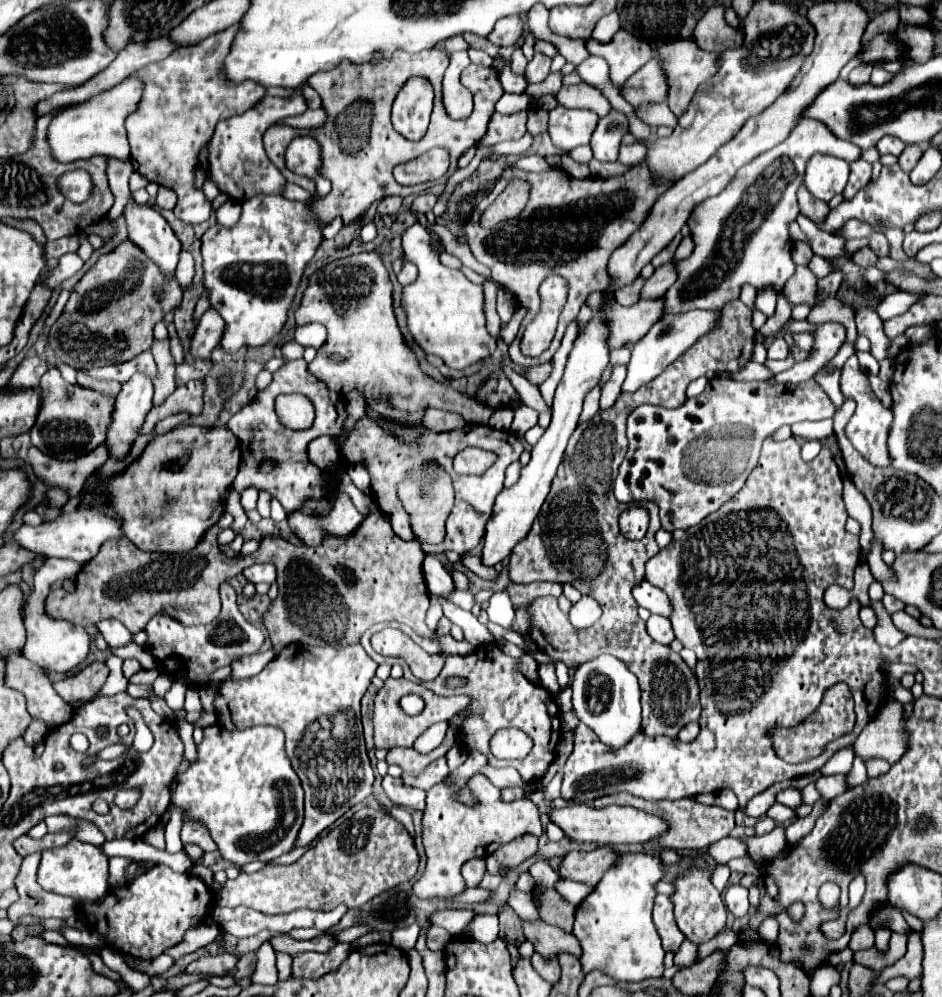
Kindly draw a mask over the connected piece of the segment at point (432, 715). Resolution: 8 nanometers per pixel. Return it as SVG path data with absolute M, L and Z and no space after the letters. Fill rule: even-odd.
M388 677L384 681L384 687L378 691L376 695L376 707L374 707L374 743L376 743L376 749L392 749L392 747L412 747L412 743L432 725L432 723L438 723L442 721L442 717L438 717L438 709L436 709L436 703L438 701L460 701L462 699L462 709L468 707L468 697L466 695L458 695L458 697L438 697L434 695L432 691L428 691L426 687L422 685L416 685L412 681L406 681L404 677L402 679L392 679ZM406 693L418 693L426 707L424 711L418 715L418 717L406 717L406 713L402 711L400 707L400 697L404 697Z

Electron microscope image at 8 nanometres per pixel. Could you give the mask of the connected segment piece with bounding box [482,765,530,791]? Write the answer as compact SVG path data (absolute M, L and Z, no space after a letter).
M486 765L484 769L482 769L482 773L496 785L496 787L500 787L500 789L504 789L504 787L514 787L514 785L518 785L518 787L524 787L524 791L528 791L530 789L530 785L528 783L524 783L522 779L520 779L520 775L518 775L518 771L514 769L514 767L506 767L506 769L494 769L494 767L490 767L490 765Z

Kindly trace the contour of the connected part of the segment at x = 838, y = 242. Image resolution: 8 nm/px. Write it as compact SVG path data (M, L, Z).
M802 213L798 215L796 221L798 221L800 229L812 239L812 251L816 255L822 255L826 259L830 259L830 257L852 259L852 253L846 253L846 239L840 239L840 237L834 237L832 233L820 231L812 221L802 217Z

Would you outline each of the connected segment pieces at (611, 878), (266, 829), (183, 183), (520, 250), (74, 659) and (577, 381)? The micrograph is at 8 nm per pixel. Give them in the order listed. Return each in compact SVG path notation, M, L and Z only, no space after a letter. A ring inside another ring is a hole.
M620 853L600 883L576 907L574 935L582 945L584 973L600 969L618 981L642 981L664 973L664 949L652 923L656 883L664 877L664 865L650 853Z
M220 725L204 729L204 741L198 745L198 761L180 773L172 785L172 803L188 809L186 821L196 817L212 833L222 857L234 865L250 861L272 861L294 847L304 819L304 791L290 759L284 751L284 733L278 727L258 725L244 731L228 731Z
M240 23L200 41L196 45L180 47L168 59L164 59L160 63L152 63L152 65L140 69L136 75L132 75L136 79L144 79L144 85L146 85L138 111L126 119L128 141L132 147L132 165L148 181L168 187L178 195L174 215L184 225L196 225L196 223L208 221L210 211L212 211L212 203L206 199L202 189L198 189L194 185L194 171L196 171L198 155L200 155L202 147L214 135L216 123L252 109L266 93L266 87L260 87L260 83L252 83L250 79L248 79L248 83L228 83L228 75L224 75L224 59L232 47L232 39L236 37L236 31L240 31Z
M636 165L628 173L610 179L600 179L600 177L572 179L572 175L568 175L564 169L556 169L556 167L542 173L530 173L516 167L504 169L492 193L476 205L466 225L466 237L472 255L478 259L478 263L490 267L492 279L502 283L506 289L510 289L522 307L530 309L520 325L514 343L508 349L514 363L530 367L530 365L542 365L545 362L541 362L544 357L546 361L552 359L560 347L568 323L576 319L586 297L592 291L604 291L610 287L612 281L606 265L612 251L616 251L632 233L640 229L656 199L670 187L672 183L658 181L658 177L654 177L650 169L644 165ZM520 175L532 183L532 193L526 209L516 219L502 221L492 229L482 229L480 213L488 207L488 199L494 199L494 193L500 193L506 187L506 179ZM548 275L560 275L568 281L570 299L566 299L566 305L560 313L558 329L552 339L552 345L538 358L526 357L520 351L520 340L524 327L540 311L538 287Z
M48 557L38 569L42 573L38 573L34 577L32 593L22 603L22 619L24 619L24 627L26 627L26 643L24 643L22 655L26 659L30 659L32 663L36 663L36 665L40 665L40 667L44 667L48 671L54 671L54 673L70 673L70 671L74 671L80 663L86 661L88 651L90 651L92 637L84 627L74 625L74 623L70 623L66 619L54 619L54 617L50 617L46 613L48 585L52 585L54 581L62 581L62 579L70 579L70 577L76 576L81 568L78 563L72 563L68 559Z
M598 309L598 311L594 311L592 321L584 327L582 335L578 335L576 341L574 341L574 347L572 347L568 363L566 363L564 377L558 383L556 393L554 393L552 421L550 421L548 429L544 431L544 435L540 437L540 441L534 445L530 463L526 467L522 467L522 475L520 475L518 483L510 489L504 489L496 497L492 517L488 519L488 525L486 525L484 547L482 547L482 563L486 567L502 563L512 553L516 543L520 543L520 539L524 539L528 535L534 519L538 517L540 507L542 507L542 503L544 503L544 499L550 491L550 483L552 483L552 479L556 475L556 469L562 461L568 439L574 433L576 425L578 425L578 417L580 417L580 411L582 411L582 399L594 385L600 383L600 375L602 375L604 367L608 365L606 337L608 337L608 325L604 321L602 309Z

